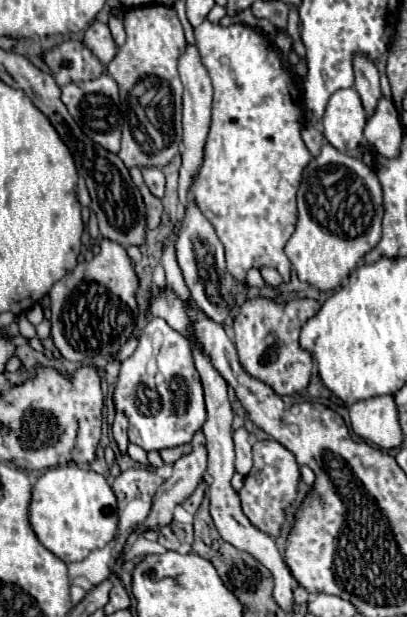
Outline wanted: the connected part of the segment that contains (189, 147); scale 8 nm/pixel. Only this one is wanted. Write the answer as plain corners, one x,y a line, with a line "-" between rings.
185,45
185,51
179,55
179,77
183,83
183,145
181,145
181,173
179,173
179,201
187,201
189,195
189,185
199,171
199,161
203,161
203,145
209,133
209,123
211,123
211,79
207,69
201,63
201,55
195,45

